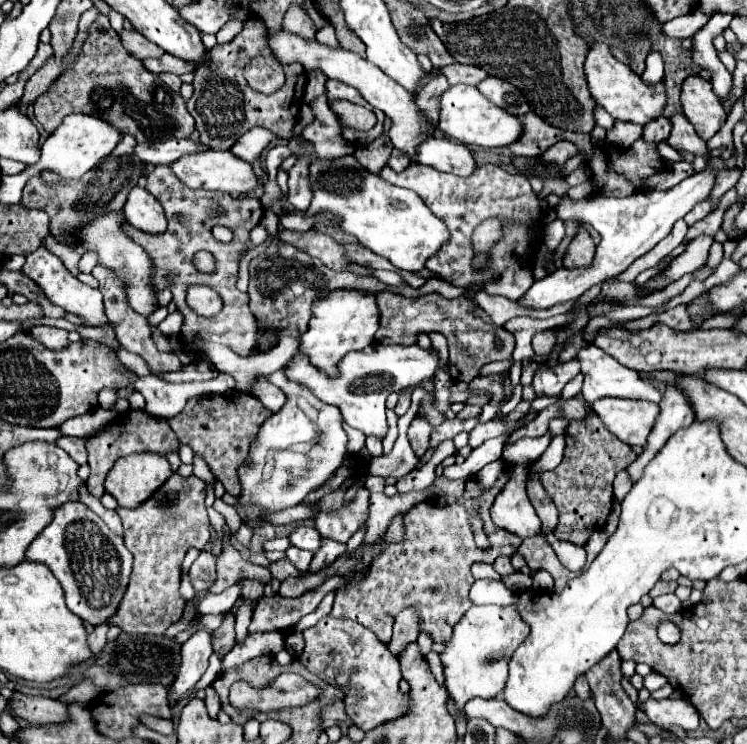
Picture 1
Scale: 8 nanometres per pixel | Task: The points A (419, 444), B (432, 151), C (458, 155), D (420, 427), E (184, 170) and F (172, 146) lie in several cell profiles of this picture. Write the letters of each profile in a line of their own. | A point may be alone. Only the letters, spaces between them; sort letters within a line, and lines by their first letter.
A D
B C
E
F

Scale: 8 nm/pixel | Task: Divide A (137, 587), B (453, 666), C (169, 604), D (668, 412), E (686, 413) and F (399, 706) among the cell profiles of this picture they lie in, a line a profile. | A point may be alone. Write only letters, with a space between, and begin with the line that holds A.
A C
B
D E
F

